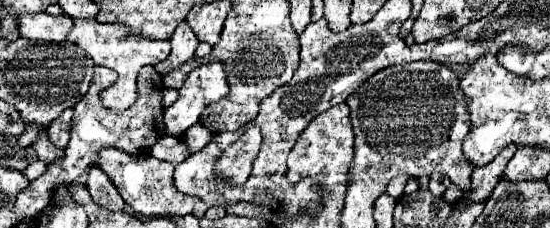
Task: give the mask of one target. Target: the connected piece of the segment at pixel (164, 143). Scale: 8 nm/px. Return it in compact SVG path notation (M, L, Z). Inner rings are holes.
M164 135L164 137L160 137L160 139L148 149L148 155L178 165L180 161L184 161L184 159L188 157L188 151L186 151L186 147L184 147L176 137Z

